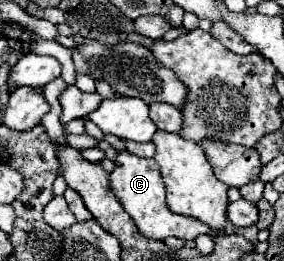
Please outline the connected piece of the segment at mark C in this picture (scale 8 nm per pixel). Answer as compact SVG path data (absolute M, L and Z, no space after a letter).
M119 151L117 159L115 159L115 169L109 173L109 187L117 195L117 199L125 207L125 211L131 215L131 219L135 221L139 233L149 239L163 241L163 239L175 235L183 241L191 241L201 233L215 235L215 231L211 231L201 221L189 219L185 215L177 215L165 205L165 185L163 185L161 171L159 171L159 165L155 163L155 159L143 159L133 153Z

